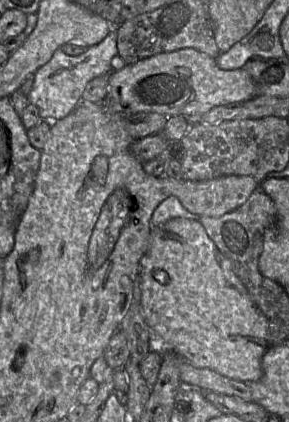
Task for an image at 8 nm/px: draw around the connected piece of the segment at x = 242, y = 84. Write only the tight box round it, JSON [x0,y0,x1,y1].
[107,48,257,123]

